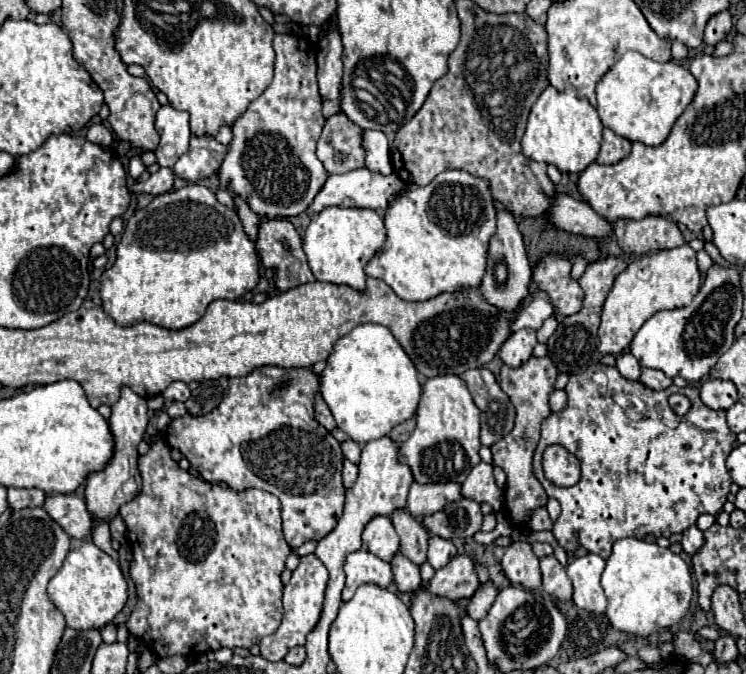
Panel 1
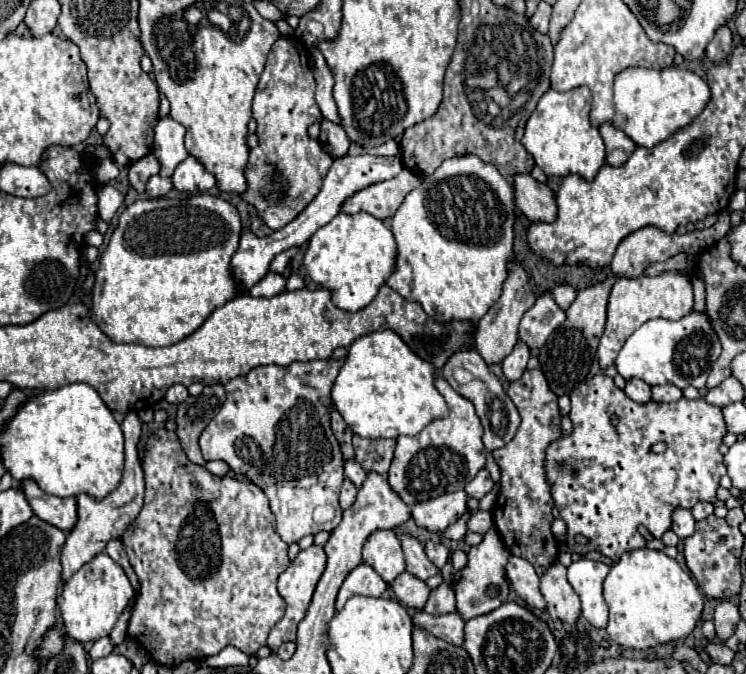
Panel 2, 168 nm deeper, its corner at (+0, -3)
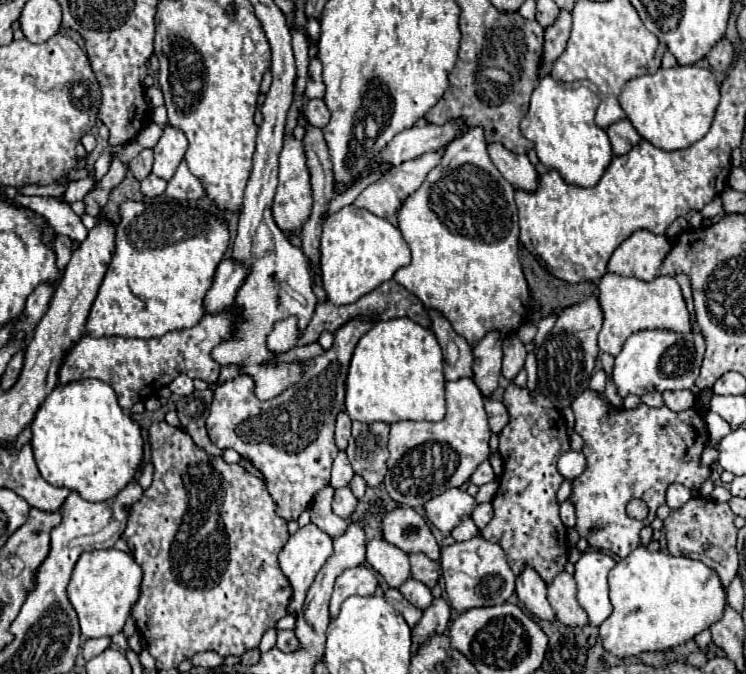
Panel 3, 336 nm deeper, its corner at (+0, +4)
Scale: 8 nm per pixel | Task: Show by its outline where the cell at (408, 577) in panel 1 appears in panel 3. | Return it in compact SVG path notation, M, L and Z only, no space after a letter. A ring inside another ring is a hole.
M408 578L402 586L400 586L400 594L412 602L416 608L426 608L430 602L432 602L432 594L430 594L430 588L414 578Z

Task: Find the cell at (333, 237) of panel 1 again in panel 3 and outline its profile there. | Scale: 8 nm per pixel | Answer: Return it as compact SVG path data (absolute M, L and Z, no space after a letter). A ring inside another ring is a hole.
M354 204L344 206L336 214L330 214L322 224L320 238L320 270L322 286L328 298L336 304L352 304L364 294L372 292L386 280L392 280L394 272L410 262L410 248L404 242L400 230L386 218L380 218Z

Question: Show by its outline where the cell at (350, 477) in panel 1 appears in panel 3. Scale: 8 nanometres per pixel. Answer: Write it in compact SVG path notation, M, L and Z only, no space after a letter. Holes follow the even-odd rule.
M344 486L344 488L338 488L338 490L334 492L332 510L334 510L334 514L338 514L340 518L348 520L348 518L350 518L350 514L354 512L356 504L358 504L358 500L356 500L356 496L352 494L352 490L350 490L348 486Z

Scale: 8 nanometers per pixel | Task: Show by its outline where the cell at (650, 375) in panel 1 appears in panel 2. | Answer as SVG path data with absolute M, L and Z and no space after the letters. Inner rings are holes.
M658 385L658 387L652 387L652 401L656 403L674 403L678 401L682 395L682 391L674 385Z

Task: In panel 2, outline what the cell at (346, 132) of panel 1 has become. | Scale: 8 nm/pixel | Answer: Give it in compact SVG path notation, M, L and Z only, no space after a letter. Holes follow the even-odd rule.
M328 119L320 121L320 145L324 147L324 151L330 157L344 157L348 147L350 147L350 139L344 133L344 129Z

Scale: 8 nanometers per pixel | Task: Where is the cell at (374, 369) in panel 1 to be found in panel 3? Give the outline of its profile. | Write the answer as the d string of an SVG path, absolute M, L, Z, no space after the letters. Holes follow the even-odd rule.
M394 318L386 322L378 322L368 334L360 338L356 350L350 360L348 376L346 376L346 412L352 420L372 424L384 422L394 424L402 420L442 420L446 416L444 402L444 374L442 374L442 350L438 346L432 330L422 328L410 318Z

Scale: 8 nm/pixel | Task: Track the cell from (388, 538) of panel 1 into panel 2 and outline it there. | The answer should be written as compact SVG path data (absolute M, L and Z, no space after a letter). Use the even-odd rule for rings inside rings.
M376 531L364 545L364 563L368 563L386 583L392 583L404 569L400 539L392 531Z

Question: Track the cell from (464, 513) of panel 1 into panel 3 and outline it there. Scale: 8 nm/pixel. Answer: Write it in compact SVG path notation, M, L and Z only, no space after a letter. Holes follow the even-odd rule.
M478 504L478 506L474 508L474 512L472 512L472 520L474 520L474 524L478 526L478 530L486 528L488 522L492 520L492 516L494 516L492 504Z

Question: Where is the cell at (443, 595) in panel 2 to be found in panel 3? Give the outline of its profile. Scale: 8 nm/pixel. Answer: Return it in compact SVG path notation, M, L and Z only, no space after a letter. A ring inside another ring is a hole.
M434 598L432 604L424 610L422 620L418 622L418 626L412 630L412 650L418 648L418 642L422 642L422 638L428 638L430 634L442 634L448 630L448 622L450 622L450 604L444 598Z

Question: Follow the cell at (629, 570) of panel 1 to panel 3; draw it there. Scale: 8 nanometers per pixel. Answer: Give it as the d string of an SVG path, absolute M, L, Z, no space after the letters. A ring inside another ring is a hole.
M638 546L632 554L622 558L608 574L610 584L610 602L612 602L612 614L602 622L600 626L600 638L608 652L612 652L618 658L636 656L646 650L670 650L678 644L684 644L686 640L700 634L704 628L708 628L712 622L716 622L722 616L722 610L726 606L726 592L722 584L718 582L718 576L714 570L710 570L702 562L694 562L690 558L672 556L668 552L650 552L646 546Z

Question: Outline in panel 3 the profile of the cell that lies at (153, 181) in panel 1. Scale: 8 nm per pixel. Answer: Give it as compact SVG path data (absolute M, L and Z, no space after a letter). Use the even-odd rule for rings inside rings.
M150 174L146 176L142 182L140 182L141 192L148 198L154 198L154 196L160 196L164 190L166 190L166 180Z

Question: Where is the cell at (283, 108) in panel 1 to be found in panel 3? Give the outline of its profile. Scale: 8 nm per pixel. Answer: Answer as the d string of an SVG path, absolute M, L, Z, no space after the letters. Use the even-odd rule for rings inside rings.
M288 134L284 138L284 148L280 152L280 182L278 182L274 204L272 204L274 222L278 224L282 232L300 230L306 218L310 216L310 210L312 210L312 186L310 186L310 172L306 166L304 142L296 140L294 134Z

